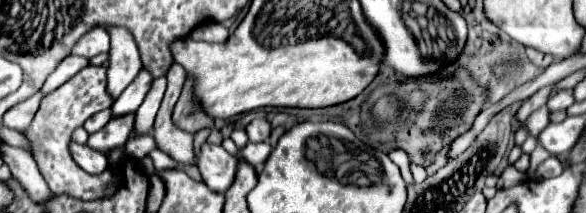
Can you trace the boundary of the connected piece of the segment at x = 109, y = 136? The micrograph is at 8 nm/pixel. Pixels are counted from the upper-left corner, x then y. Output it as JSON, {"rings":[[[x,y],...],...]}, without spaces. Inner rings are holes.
{"rings":[[[126,113],[122,117],[112,117],[110,123],[104,129],[90,135],[88,147],[96,149],[100,153],[108,153],[108,151],[116,149],[118,145],[124,145],[126,139],[130,137],[132,129],[134,129],[134,117],[136,117],[136,113]]]}

